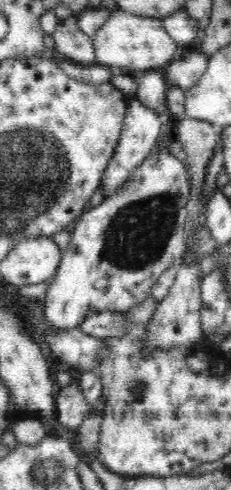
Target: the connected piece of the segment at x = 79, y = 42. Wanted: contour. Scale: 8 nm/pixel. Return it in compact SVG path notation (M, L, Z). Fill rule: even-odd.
M76 17L61 19L52 32L55 48L63 57L81 65L95 65L95 48L92 37L87 36L79 27Z

